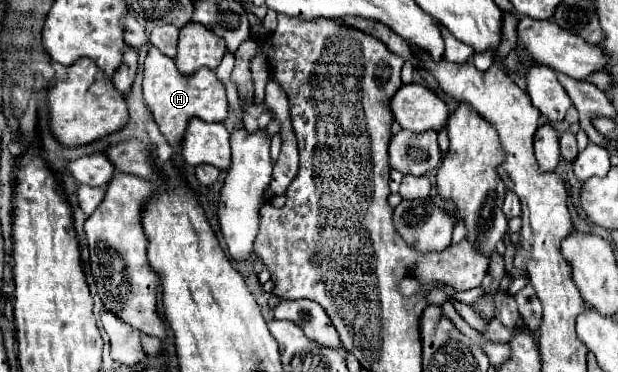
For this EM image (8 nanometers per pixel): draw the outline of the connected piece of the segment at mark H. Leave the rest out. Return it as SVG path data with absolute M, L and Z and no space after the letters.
M150 47L148 57L144 63L144 103L152 113L160 133L168 139L172 147L182 143L186 133L188 121L198 117L202 121L216 121L222 123L228 117L228 101L224 85L218 81L216 73L210 69L200 69L194 77L186 77L176 69L174 59L166 57L160 49Z

